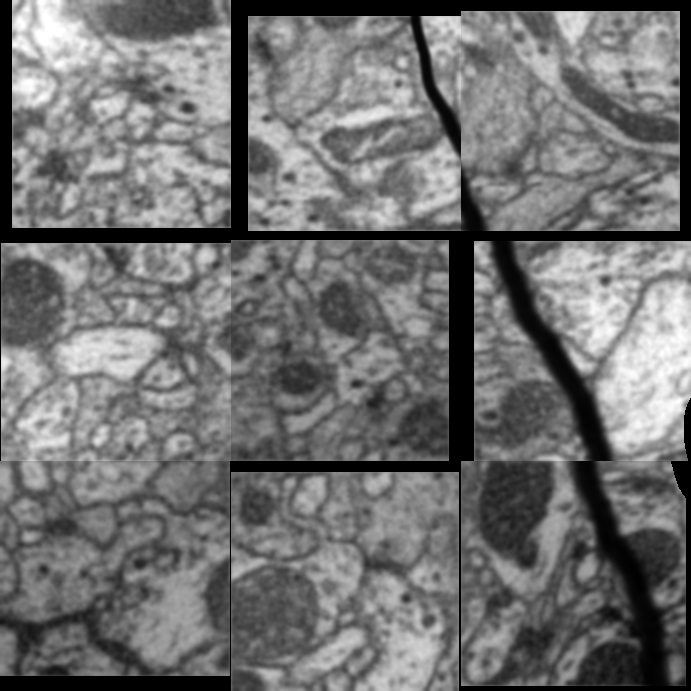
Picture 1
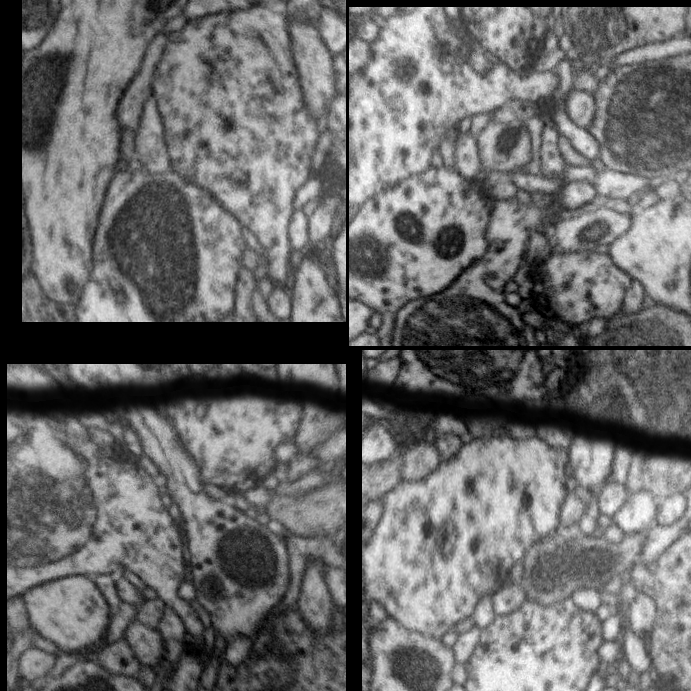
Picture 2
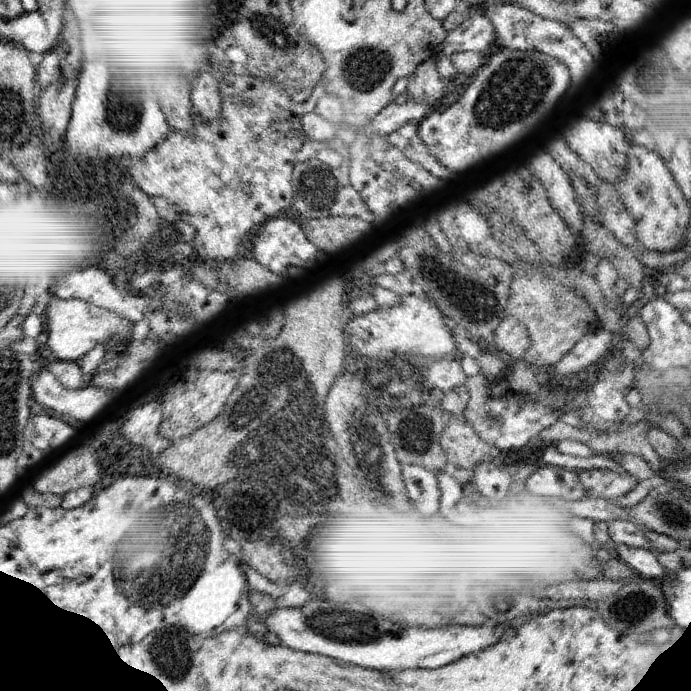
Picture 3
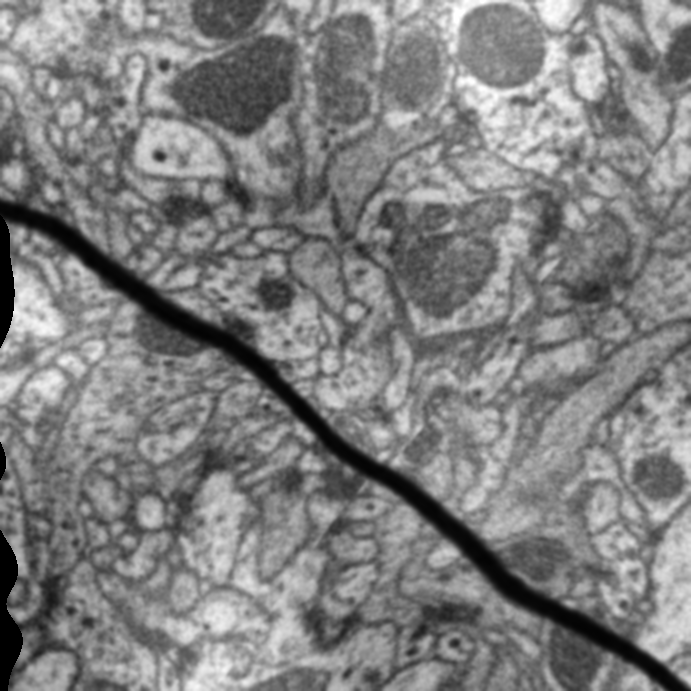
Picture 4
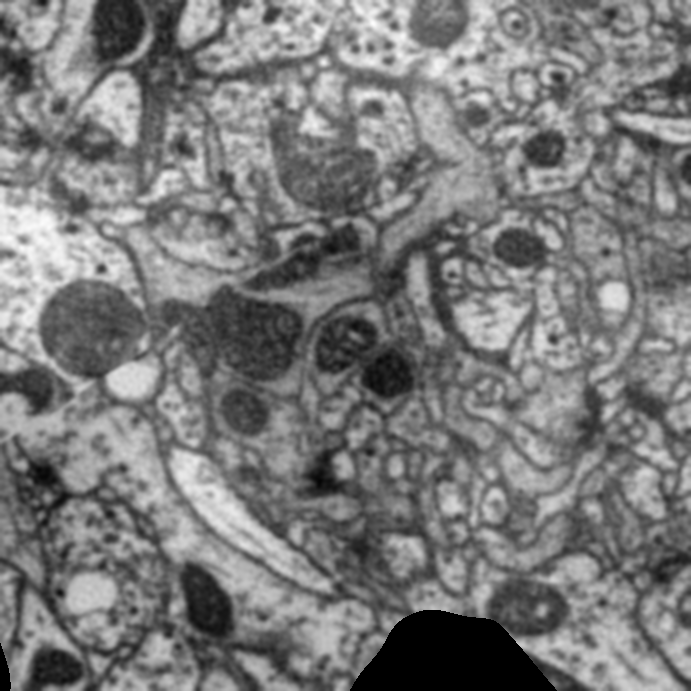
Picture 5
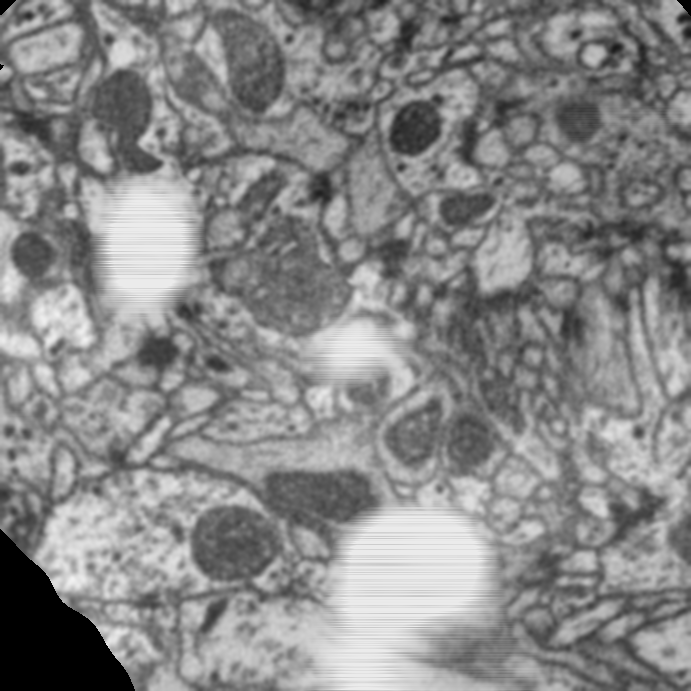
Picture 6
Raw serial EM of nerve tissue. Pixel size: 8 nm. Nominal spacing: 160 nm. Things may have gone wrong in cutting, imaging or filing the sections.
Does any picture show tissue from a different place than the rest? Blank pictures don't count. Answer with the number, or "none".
2

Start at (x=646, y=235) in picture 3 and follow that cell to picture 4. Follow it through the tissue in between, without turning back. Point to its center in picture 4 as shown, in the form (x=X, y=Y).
(x=109, y=503)

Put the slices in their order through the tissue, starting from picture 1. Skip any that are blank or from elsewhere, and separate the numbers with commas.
1, 4, 6, 5, 3

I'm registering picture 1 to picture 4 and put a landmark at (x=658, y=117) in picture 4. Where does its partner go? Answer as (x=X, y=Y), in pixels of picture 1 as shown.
(x=527, y=33)

